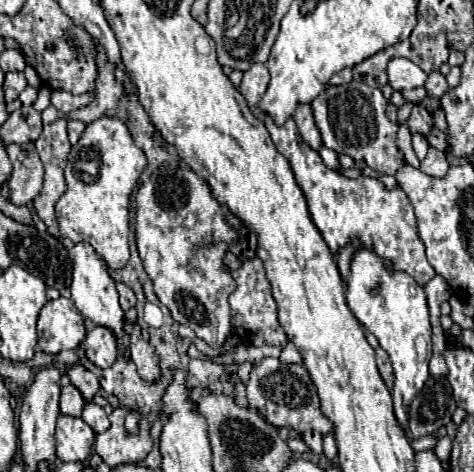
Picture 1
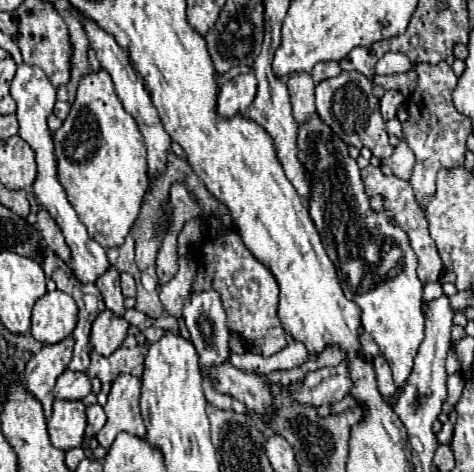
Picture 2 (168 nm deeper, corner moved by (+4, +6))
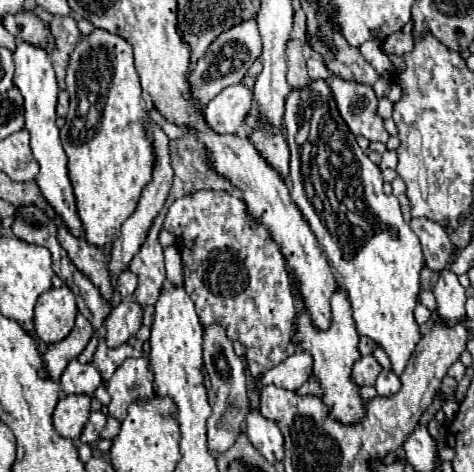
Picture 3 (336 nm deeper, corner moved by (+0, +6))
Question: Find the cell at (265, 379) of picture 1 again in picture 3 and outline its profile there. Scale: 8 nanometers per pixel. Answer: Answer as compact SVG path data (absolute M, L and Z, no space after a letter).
M363 356L353 366L351 382L355 382L357 386L371 386L371 384L375 384L375 378L379 372L381 372L381 366L375 362L375 358Z

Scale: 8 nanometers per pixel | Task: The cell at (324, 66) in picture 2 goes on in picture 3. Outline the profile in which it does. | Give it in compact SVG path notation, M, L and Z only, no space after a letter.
M309 56L309 60L307 60L307 70L309 70L309 76L313 78L313 80L327 80L329 76L333 76L329 70L327 70L327 66L325 66L325 62L321 60L321 56Z

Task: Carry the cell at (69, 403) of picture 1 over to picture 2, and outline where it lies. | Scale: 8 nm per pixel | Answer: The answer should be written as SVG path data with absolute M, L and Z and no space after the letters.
M65 370L55 384L55 396L61 400L83 400L91 392L91 378L85 372Z

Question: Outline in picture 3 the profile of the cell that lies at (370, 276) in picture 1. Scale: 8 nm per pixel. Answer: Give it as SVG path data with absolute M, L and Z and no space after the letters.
M311 80L305 92L289 94L285 102L283 124L291 150L291 198L307 218L313 234L327 254L329 264L333 266L335 276L339 278L339 284L345 288L351 300L353 320L359 336L369 336L375 340L391 358L393 372L401 376L417 342L423 336L419 324L415 322L415 306L419 302L417 298L421 290L419 274L423 270L419 238L403 220L397 198L383 194L383 178L379 166L373 164L355 142L355 136L337 112L333 94L325 80Z

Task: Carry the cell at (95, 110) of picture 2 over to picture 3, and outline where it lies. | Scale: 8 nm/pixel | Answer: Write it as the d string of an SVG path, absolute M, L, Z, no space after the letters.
M95 30L91 36L85 36L79 44L77 44L77 50L73 50L71 54L71 60L69 60L69 68L67 68L67 92L71 94L71 106L69 106L69 112L65 116L65 126L61 128L61 144L63 144L63 150L69 158L69 180L73 184L73 192L75 192L75 200L77 200L77 214L85 226L85 240L97 248L105 248L109 244L113 244L117 240L117 234L121 232L121 226L123 222L135 212L137 208L137 202L141 198L141 190L151 182L151 172L153 172L153 146L151 142L147 140L145 136L145 102L141 98L141 86L139 86L139 76L135 72L135 66L133 66L133 52L131 52L131 46L117 34L109 34L105 30Z

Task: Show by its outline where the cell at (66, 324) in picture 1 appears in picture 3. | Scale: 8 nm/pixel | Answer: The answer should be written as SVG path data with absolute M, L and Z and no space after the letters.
M65 284L61 288L51 288L41 294L35 304L35 332L47 344L59 342L73 330L75 316L75 294Z

